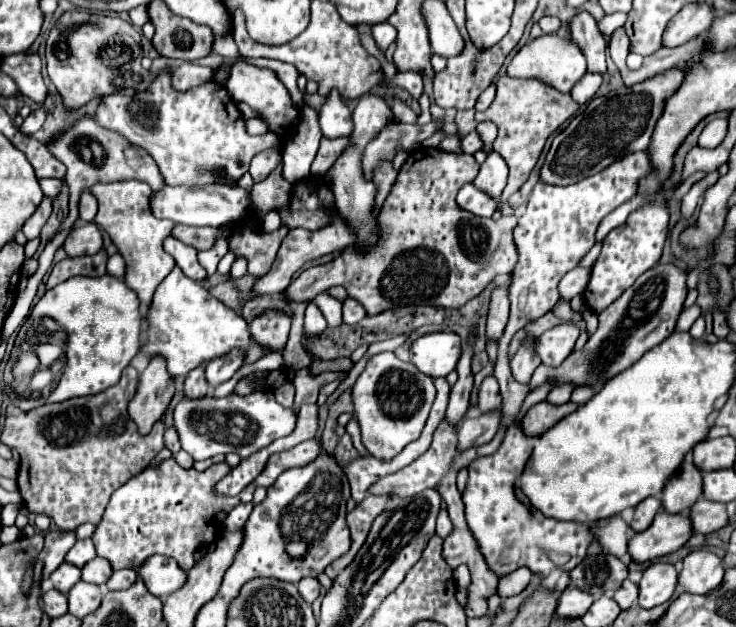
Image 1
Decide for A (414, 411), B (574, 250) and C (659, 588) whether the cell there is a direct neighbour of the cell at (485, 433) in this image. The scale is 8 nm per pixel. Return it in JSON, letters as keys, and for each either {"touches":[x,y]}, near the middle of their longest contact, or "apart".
{"A":"apart","B":{"touches":[500,417]},"C":"apart"}

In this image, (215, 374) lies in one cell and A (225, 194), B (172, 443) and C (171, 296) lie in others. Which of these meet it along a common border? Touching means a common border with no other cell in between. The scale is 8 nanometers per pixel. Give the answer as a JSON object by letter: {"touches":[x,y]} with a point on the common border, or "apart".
{"A":"apart","B":"apart","C":{"touches":[226,354]}}

